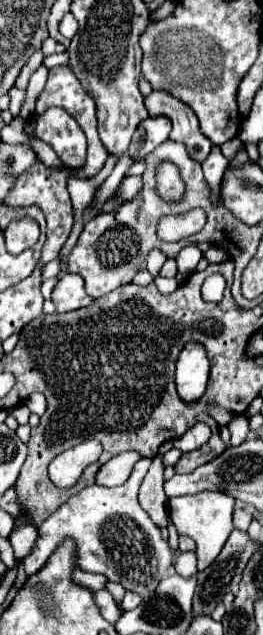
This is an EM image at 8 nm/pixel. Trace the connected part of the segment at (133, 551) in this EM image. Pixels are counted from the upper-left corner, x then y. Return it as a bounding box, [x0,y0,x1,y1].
[23,458,175,595]

